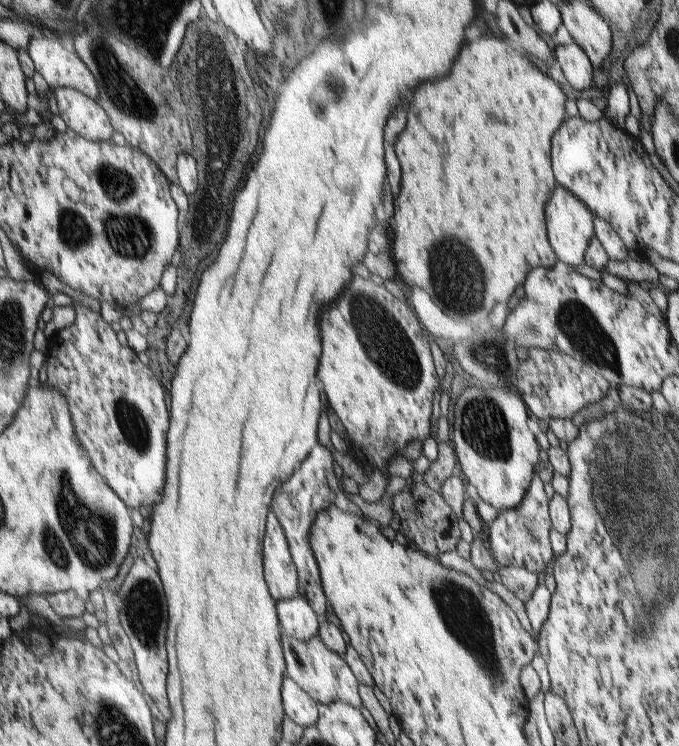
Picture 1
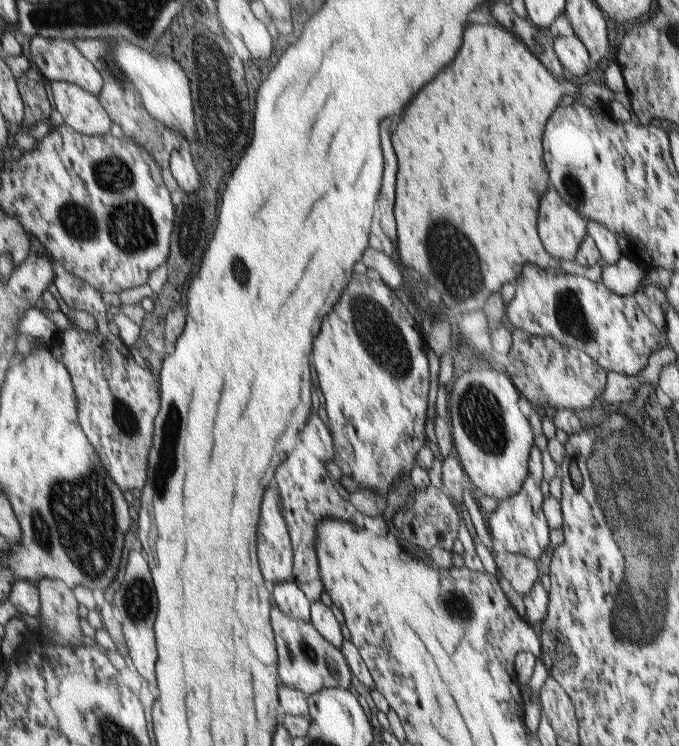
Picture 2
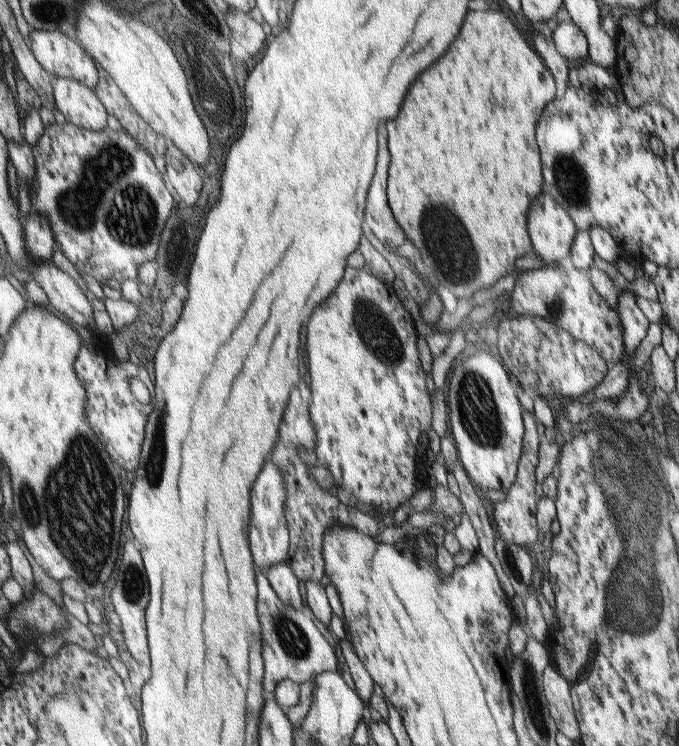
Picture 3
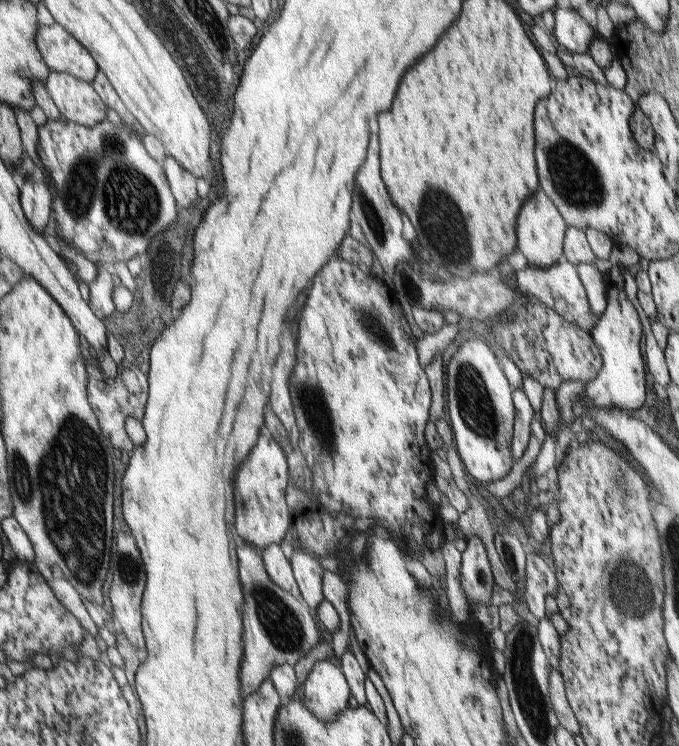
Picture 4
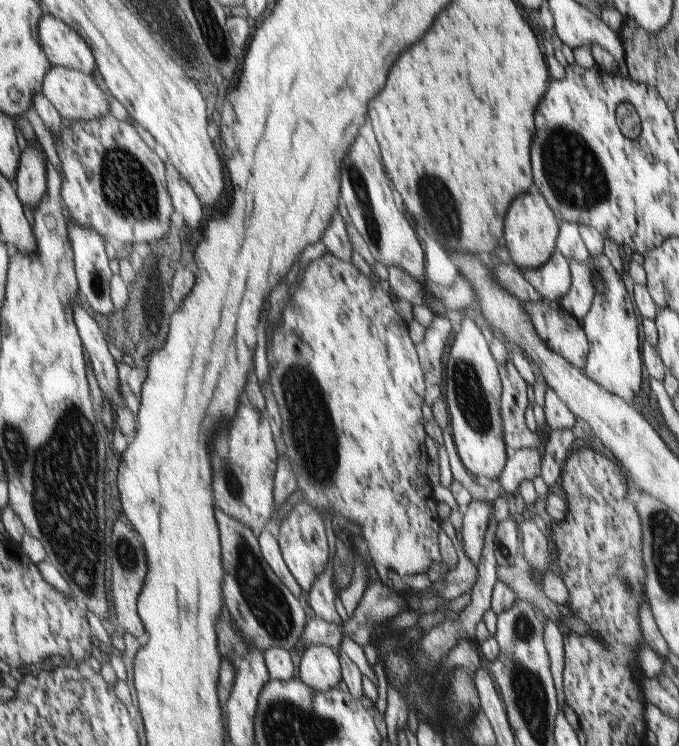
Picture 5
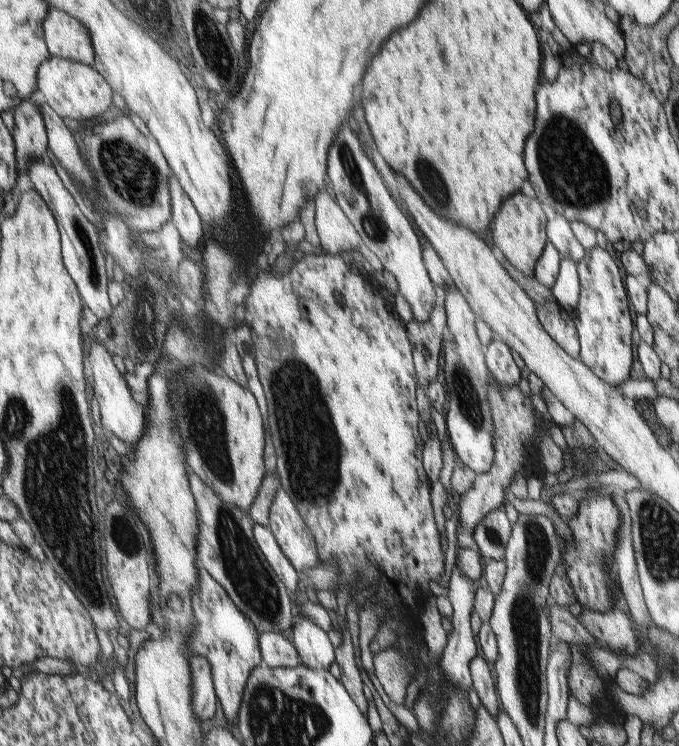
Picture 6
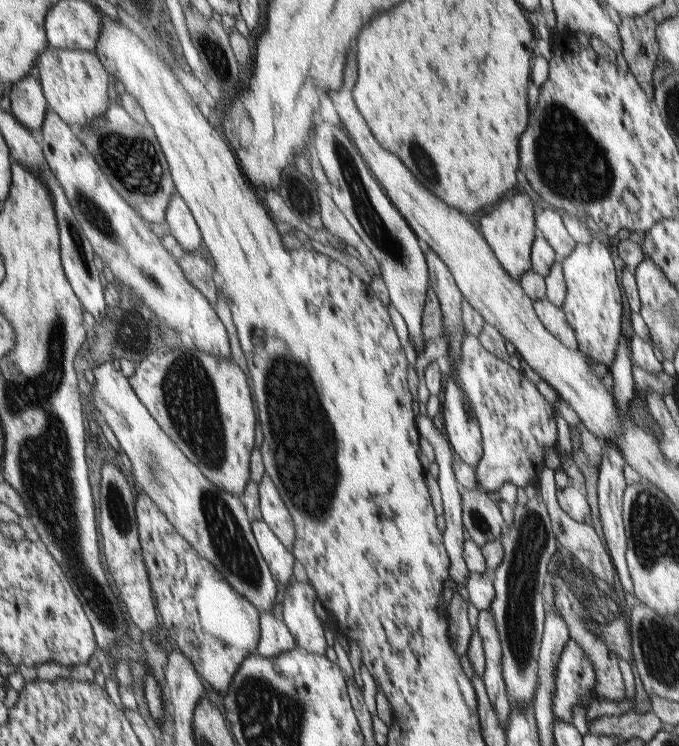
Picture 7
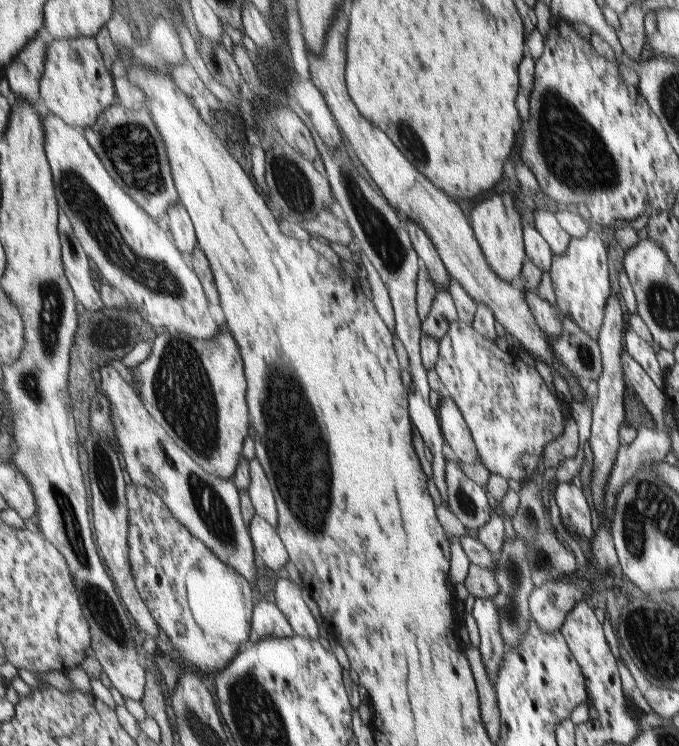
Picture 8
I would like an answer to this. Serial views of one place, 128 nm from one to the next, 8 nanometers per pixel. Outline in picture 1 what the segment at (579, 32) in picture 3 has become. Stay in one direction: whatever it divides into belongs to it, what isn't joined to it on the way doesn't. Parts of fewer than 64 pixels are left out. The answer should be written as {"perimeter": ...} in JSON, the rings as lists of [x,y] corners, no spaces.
{"perimeter":[[[572,42],[570,45],[557,44],[554,58],[560,64],[566,80],[576,91],[587,90],[592,84],[592,66],[587,53],[581,45]]]}

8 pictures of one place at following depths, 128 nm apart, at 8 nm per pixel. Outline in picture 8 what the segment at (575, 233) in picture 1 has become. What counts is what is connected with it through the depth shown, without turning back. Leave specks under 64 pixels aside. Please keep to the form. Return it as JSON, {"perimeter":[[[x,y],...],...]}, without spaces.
{"perimeter":[[[496,194],[488,200],[481,200],[470,212],[472,224],[475,226],[475,234],[483,252],[487,256],[487,262],[495,270],[496,276],[502,280],[512,281],[520,276],[520,268],[524,266],[524,244],[522,244],[522,228],[520,228],[520,214],[516,210],[516,202],[504,202],[502,195]]]}

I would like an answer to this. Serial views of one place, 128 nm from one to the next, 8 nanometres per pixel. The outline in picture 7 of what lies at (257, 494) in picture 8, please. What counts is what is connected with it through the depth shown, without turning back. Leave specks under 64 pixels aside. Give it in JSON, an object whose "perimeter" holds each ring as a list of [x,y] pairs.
{"perimeter":[[[264,473],[259,483],[260,512],[262,519],[270,527],[270,530],[278,537],[286,550],[292,552],[294,540],[296,540],[296,528],[290,510],[286,508],[279,490],[267,473]]]}

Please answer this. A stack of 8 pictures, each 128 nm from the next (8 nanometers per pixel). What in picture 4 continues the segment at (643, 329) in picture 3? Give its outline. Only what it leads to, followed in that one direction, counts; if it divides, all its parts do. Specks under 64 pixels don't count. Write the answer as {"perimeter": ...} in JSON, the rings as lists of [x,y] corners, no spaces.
{"perimeter":[[[614,266],[606,274],[607,288],[610,296],[607,299],[607,307],[604,314],[599,316],[600,322],[596,324],[596,330],[592,332],[595,344],[599,346],[603,356],[603,371],[596,380],[587,382],[585,400],[582,404],[592,403],[598,408],[616,408],[620,412],[628,414],[640,409],[646,400],[646,370],[642,360],[642,322],[633,303],[624,292],[624,278],[620,274],[618,266]]]}

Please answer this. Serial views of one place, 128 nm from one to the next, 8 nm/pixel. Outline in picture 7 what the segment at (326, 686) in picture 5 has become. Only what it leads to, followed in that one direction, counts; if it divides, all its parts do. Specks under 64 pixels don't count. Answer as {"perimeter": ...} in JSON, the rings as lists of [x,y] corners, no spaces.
{"perimeter":[[[308,582],[288,584],[282,598],[283,620],[294,634],[296,645],[308,649],[312,654],[326,654],[324,628],[314,612],[316,592]]]}

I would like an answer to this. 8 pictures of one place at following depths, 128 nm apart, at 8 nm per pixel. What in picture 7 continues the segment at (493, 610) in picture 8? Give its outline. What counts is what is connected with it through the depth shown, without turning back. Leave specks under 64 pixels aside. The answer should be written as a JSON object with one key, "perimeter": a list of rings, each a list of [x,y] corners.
{"perimeter":[[[491,609],[479,612],[477,628],[485,654],[486,672],[484,672],[483,680],[486,682],[488,696],[506,730],[511,706],[502,678],[502,647]]]}

